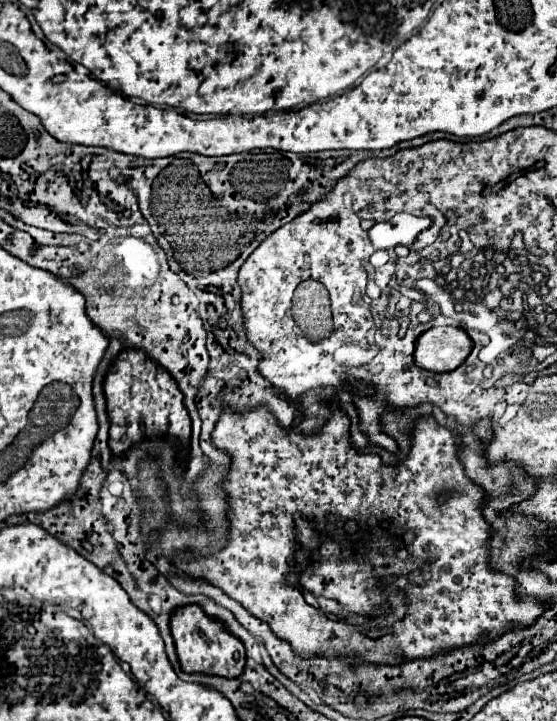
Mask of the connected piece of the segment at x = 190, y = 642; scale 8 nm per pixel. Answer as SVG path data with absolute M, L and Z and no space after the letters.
M194 604L194 606L178 608L170 620L170 626L172 626L172 636L184 672L214 674L222 678L238 678L238 674L242 674L246 664L246 652L242 642L232 634L228 634L218 620L206 616L200 606Z

